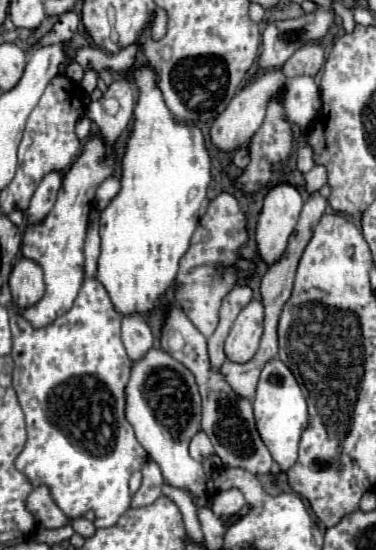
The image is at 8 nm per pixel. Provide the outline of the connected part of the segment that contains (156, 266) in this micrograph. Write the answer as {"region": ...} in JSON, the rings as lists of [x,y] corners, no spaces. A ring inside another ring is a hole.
{"region":[[[150,65],[132,71],[138,87],[138,101],[134,105],[134,127],[126,141],[126,153],[122,157],[120,191],[110,205],[100,213],[100,237],[102,253],[98,259],[96,279],[106,287],[118,313],[146,313],[154,309],[168,287],[174,285],[178,273],[178,261],[190,247],[190,237],[200,219],[200,207],[206,199],[206,189],[212,181],[210,153],[204,143],[204,135],[196,125],[178,121],[162,99],[158,87],[158,75]]]}

